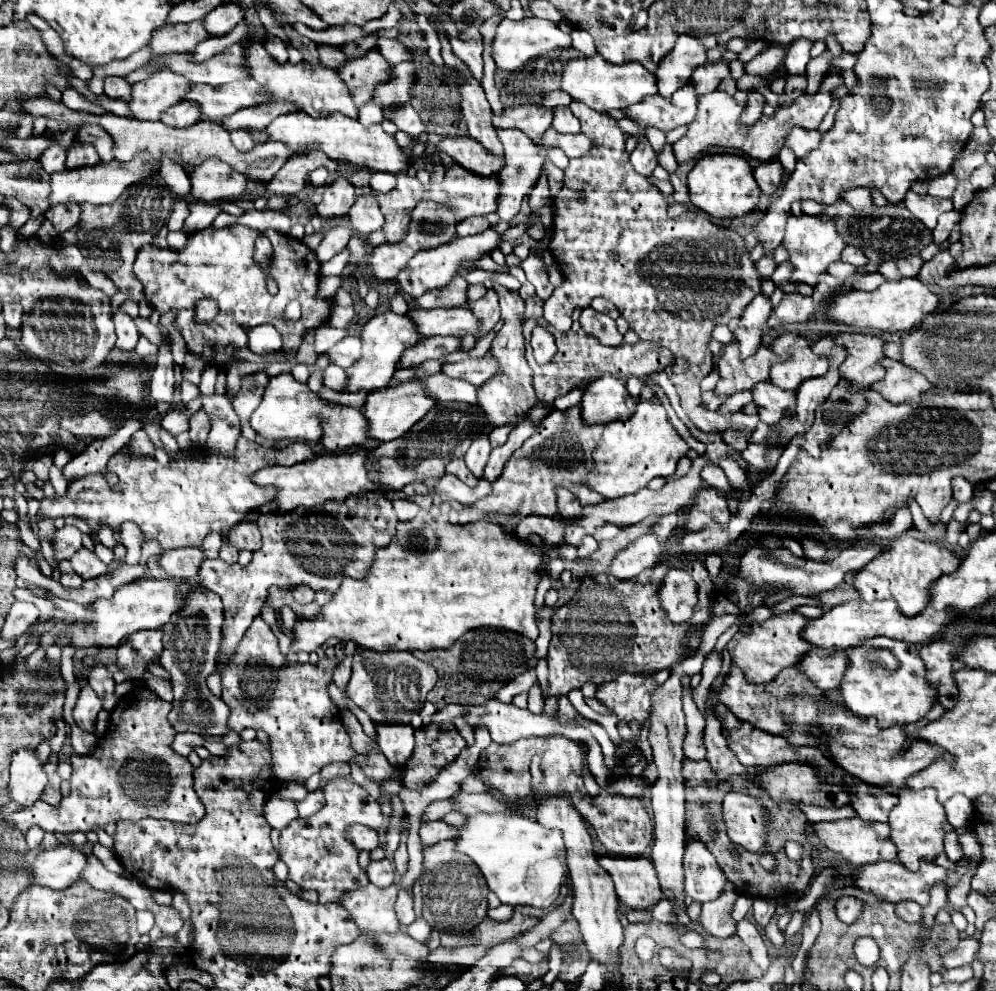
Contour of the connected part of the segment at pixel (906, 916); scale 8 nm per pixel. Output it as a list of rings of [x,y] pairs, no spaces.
[[[899,902],[899,904],[895,904],[895,912],[905,922],[923,920],[923,906],[917,906],[917,902]]]

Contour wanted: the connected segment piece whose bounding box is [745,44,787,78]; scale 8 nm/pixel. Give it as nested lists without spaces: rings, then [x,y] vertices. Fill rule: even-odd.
[[[771,44],[765,52],[761,52],[751,62],[745,64],[745,72],[753,72],[769,78],[777,70],[777,66],[783,62],[785,54],[787,54],[787,48],[783,44]]]

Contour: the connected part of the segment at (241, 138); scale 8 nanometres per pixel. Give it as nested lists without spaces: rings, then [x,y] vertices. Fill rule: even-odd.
[[[233,130],[231,132],[231,140],[233,140],[233,144],[235,144],[235,148],[237,150],[241,150],[241,152],[249,152],[255,144],[253,144],[253,138],[251,138],[251,134],[247,132],[247,130]]]

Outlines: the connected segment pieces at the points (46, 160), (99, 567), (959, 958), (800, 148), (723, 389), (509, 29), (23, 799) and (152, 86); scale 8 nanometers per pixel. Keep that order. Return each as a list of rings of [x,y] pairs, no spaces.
[[[55,140],[39,158],[39,162],[43,164],[43,168],[53,174],[53,172],[61,172],[61,170],[67,170],[65,166],[65,156],[67,156],[67,150]]]
[[[81,548],[77,550],[77,554],[73,554],[71,558],[71,566],[75,568],[75,572],[83,578],[83,580],[89,580],[89,578],[97,578],[101,574],[105,574],[109,568],[107,564],[103,564],[97,554],[93,550],[87,550],[87,548]]]
[[[963,938],[953,952],[943,954],[943,966],[945,968],[957,968],[963,964],[971,964],[977,960],[977,950],[979,950],[977,938]]]
[[[793,128],[785,146],[789,146],[797,158],[803,158],[809,154],[809,150],[815,150],[821,144],[823,132],[819,130],[807,130],[807,128]]]
[[[737,342],[727,344],[721,358],[717,360],[721,380],[717,382],[715,394],[731,396],[739,390],[753,388],[755,384],[769,380],[769,368],[779,360],[781,356],[777,356],[771,350],[771,346],[761,346],[753,356],[743,360],[739,356],[739,344]]]
[[[503,18],[503,22],[497,28],[497,36],[493,40],[493,58],[495,58],[495,64],[503,70],[519,70],[529,58],[545,56],[551,50],[569,48],[569,46],[571,46],[571,36],[563,34],[559,30],[559,24],[551,20],[523,18],[519,22],[513,22],[509,18]]]
[[[19,748],[17,752],[13,752],[11,782],[9,782],[11,800],[27,808],[41,798],[45,786],[47,786],[47,774],[43,770],[43,762],[39,760],[37,752],[29,748]]]
[[[169,68],[167,70],[157,70],[151,78],[133,84],[133,102],[129,102],[129,108],[131,108],[131,112],[137,120],[159,120],[159,116],[167,108],[177,106],[189,90],[191,90],[191,82],[185,76],[175,74]]]

